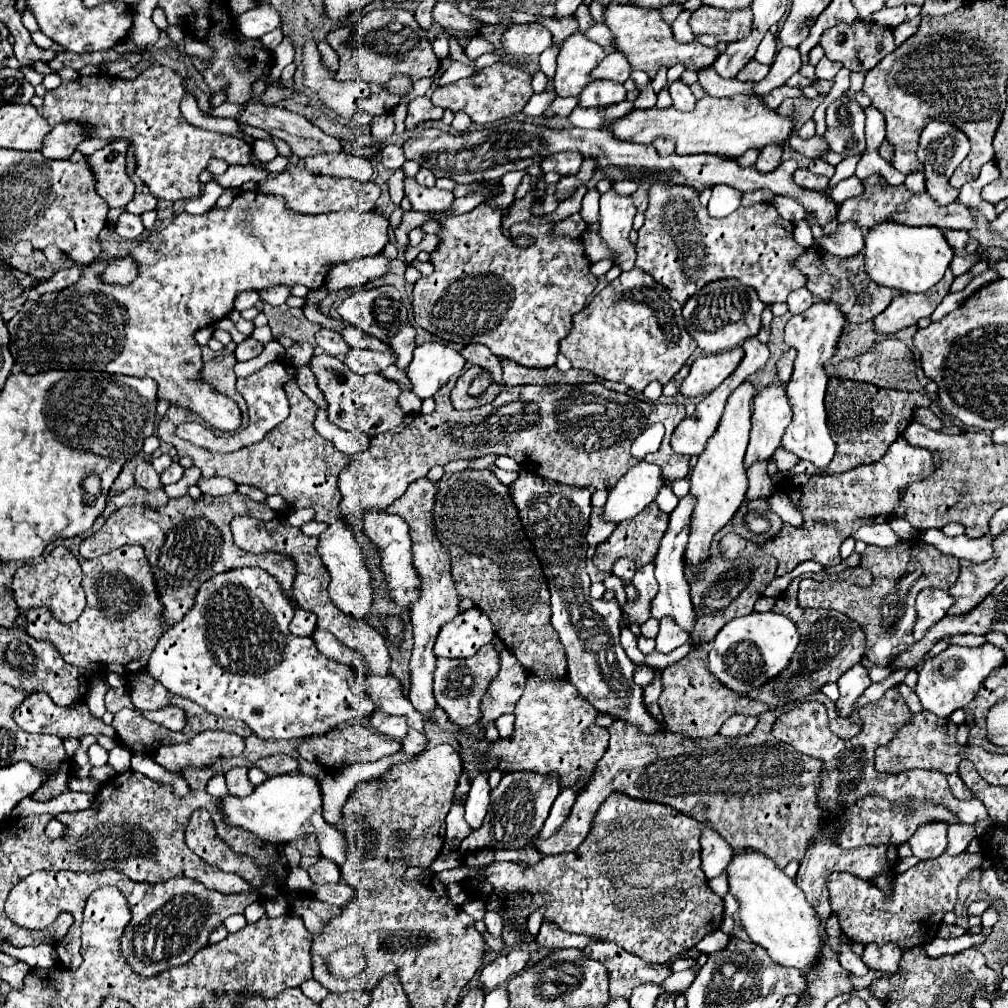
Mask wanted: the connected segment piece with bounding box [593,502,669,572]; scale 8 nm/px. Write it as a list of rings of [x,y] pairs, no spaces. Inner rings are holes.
[[[649,504],[649,508],[645,508],[641,514],[637,514],[631,520],[623,520],[621,524],[617,524],[617,528],[613,530],[613,534],[597,546],[595,556],[593,556],[593,564],[603,570],[603,572],[611,572],[611,566],[617,558],[627,556],[631,558],[637,566],[645,566],[647,560],[653,560],[653,556],[657,554],[657,544],[661,542],[661,536],[665,534],[665,524],[669,524],[669,516],[665,512],[661,512],[657,508],[657,504]]]

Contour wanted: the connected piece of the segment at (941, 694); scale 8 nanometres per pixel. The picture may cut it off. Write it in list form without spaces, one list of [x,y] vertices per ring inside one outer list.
[[[985,642],[983,646],[949,646],[935,658],[927,660],[923,670],[919,672],[919,682],[915,694],[919,696],[925,710],[947,718],[953,710],[965,708],[981,688],[981,682],[997,668],[1005,664],[1005,654],[999,646]]]

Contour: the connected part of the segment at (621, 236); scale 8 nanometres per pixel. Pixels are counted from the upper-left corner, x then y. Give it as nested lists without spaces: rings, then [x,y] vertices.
[[[611,190],[599,200],[599,238],[613,250],[613,264],[621,270],[635,266],[635,246],[629,242],[635,208],[627,196],[617,196]]]

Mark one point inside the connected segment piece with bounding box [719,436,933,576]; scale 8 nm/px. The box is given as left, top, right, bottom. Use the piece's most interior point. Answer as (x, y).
(833, 507)

